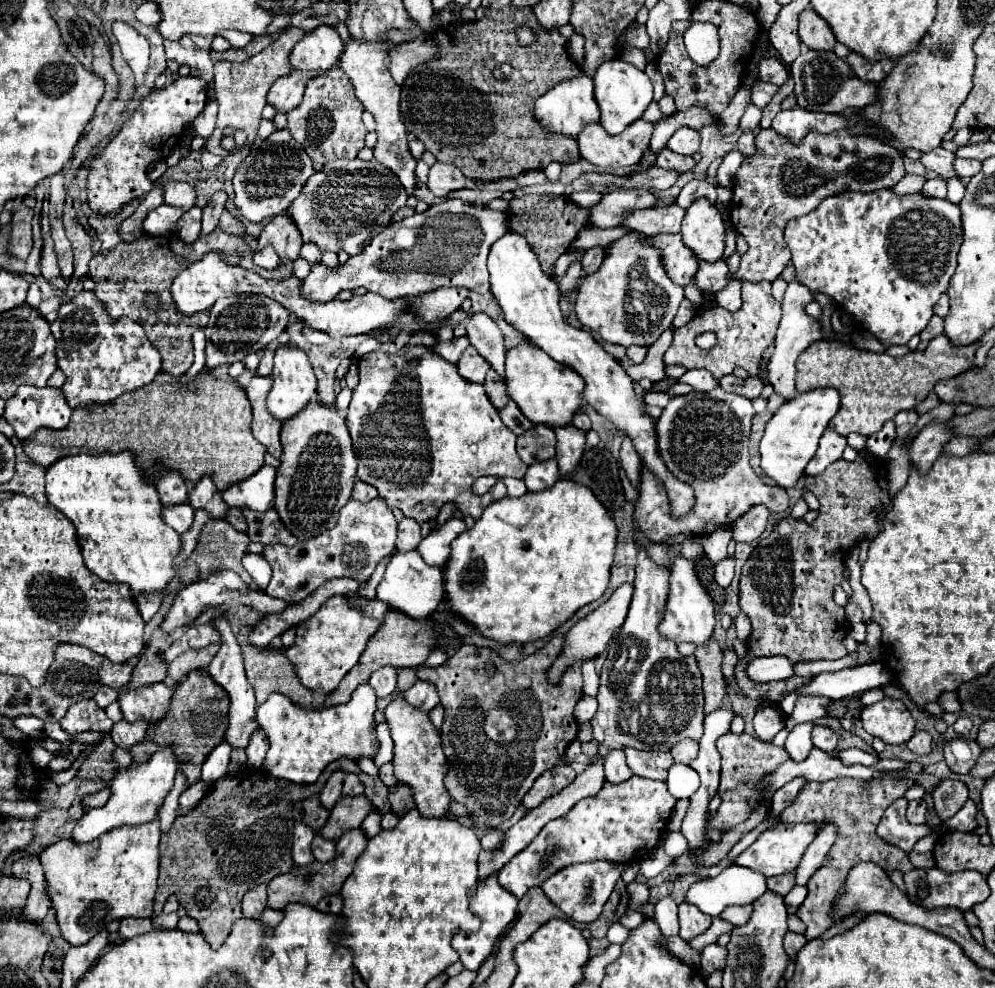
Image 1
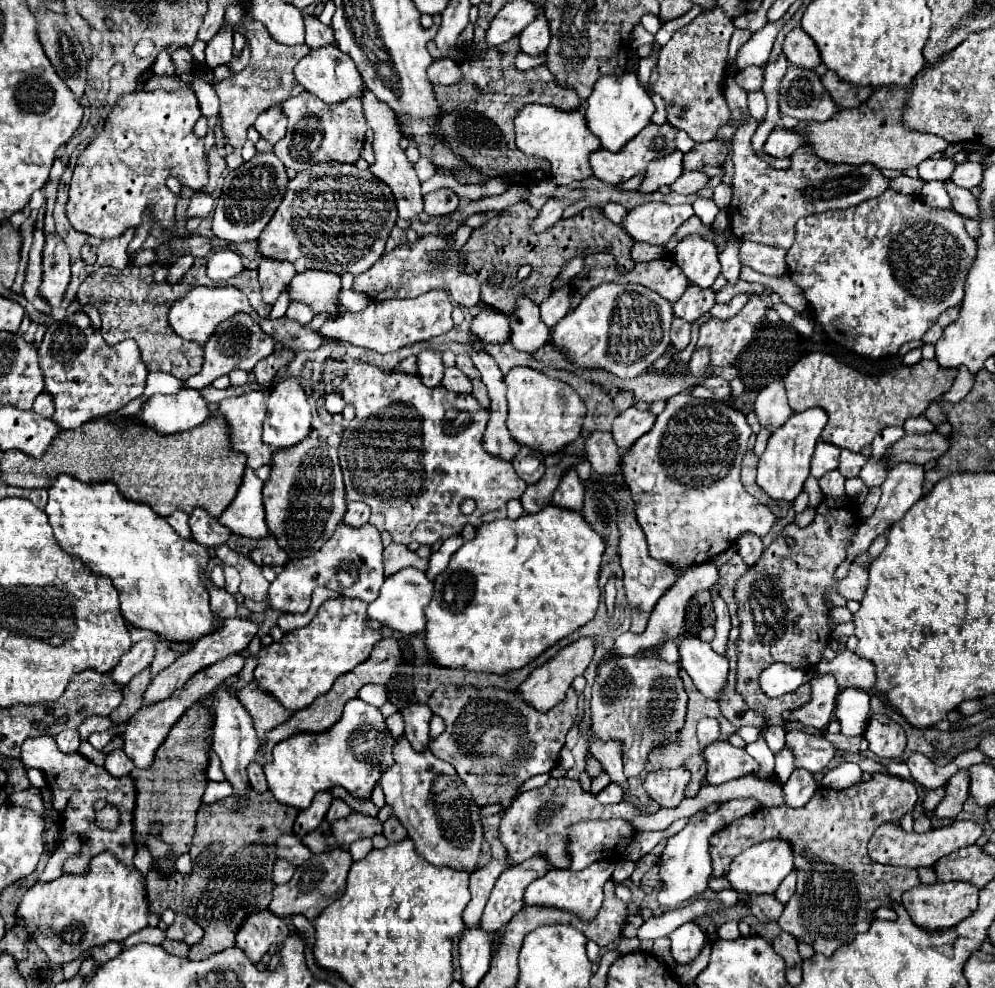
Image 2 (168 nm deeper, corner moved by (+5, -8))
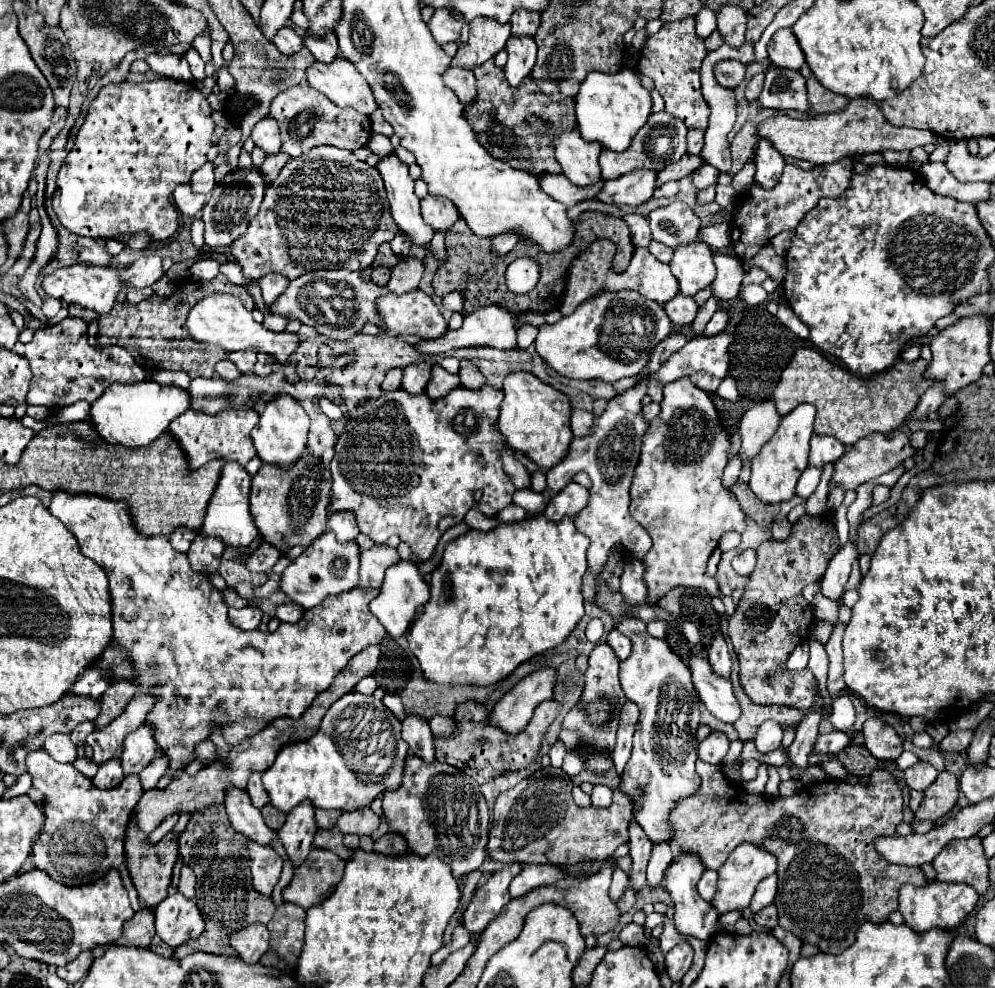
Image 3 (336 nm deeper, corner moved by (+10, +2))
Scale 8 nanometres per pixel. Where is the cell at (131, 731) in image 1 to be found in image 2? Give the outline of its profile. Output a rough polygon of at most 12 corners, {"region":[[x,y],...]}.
{"region":[[123,748],[107,754],[105,770],[111,776],[127,776],[133,760]]}

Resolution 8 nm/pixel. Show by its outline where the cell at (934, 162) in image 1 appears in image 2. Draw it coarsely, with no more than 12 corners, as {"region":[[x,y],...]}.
{"region":[[945,180],[953,210],[975,218],[979,216],[977,198],[953,180]]}

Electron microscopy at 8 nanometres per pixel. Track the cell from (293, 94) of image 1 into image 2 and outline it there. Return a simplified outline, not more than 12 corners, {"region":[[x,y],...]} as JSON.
{"region":[[283,104],[261,112],[253,126],[271,144],[287,130]]}

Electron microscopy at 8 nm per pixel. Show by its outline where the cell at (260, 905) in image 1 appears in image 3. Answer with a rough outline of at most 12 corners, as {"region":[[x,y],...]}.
{"region":[[262,924],[234,932],[230,944],[246,964],[256,964],[270,948]]}

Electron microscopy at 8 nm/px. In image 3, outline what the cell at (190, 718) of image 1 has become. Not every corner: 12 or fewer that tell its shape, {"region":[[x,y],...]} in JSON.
{"region":[[134,820],[126,832],[126,866],[140,902],[168,896],[178,860],[172,832],[156,846]]}

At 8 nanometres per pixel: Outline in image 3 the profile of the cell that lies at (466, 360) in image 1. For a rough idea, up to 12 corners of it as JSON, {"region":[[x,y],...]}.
{"region":[[432,366],[432,376],[426,386],[430,400],[446,396],[460,386],[456,374],[442,366]]}

